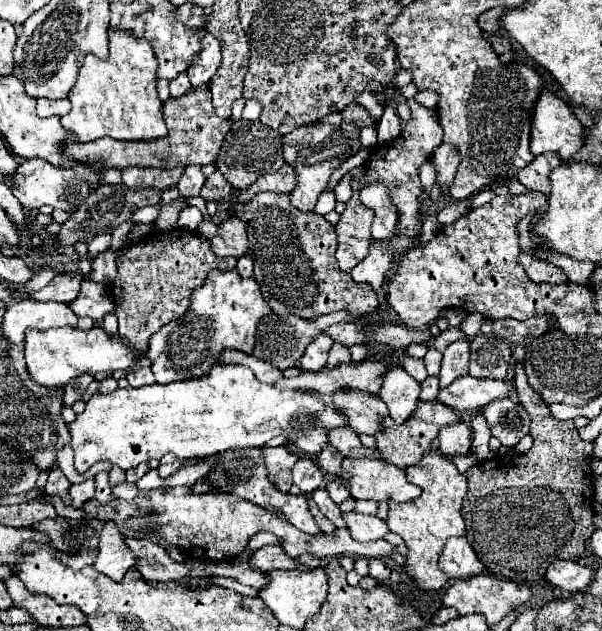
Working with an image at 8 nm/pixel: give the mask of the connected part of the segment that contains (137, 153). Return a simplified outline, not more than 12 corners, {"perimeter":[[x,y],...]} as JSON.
{"perimeter":[[208,87],[162,103],[168,135],[152,141],[66,143],[104,167],[216,163],[232,119]]}

